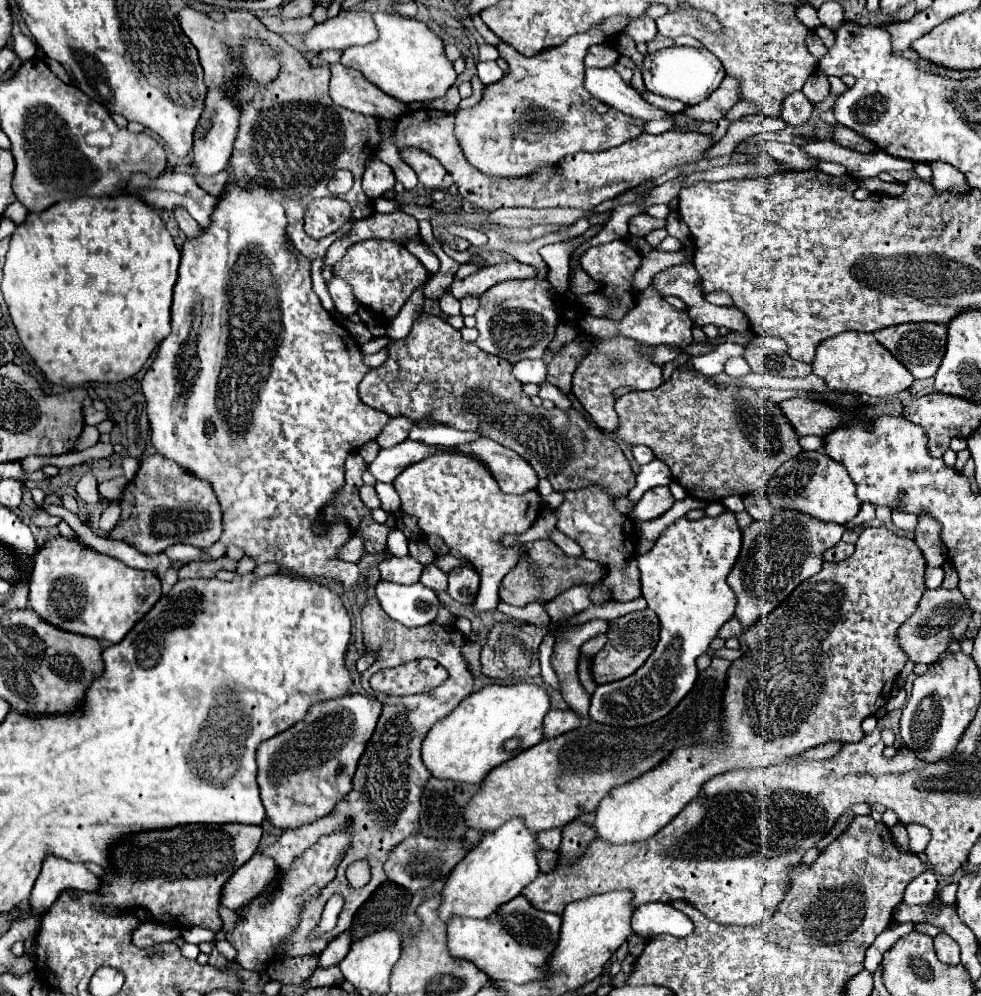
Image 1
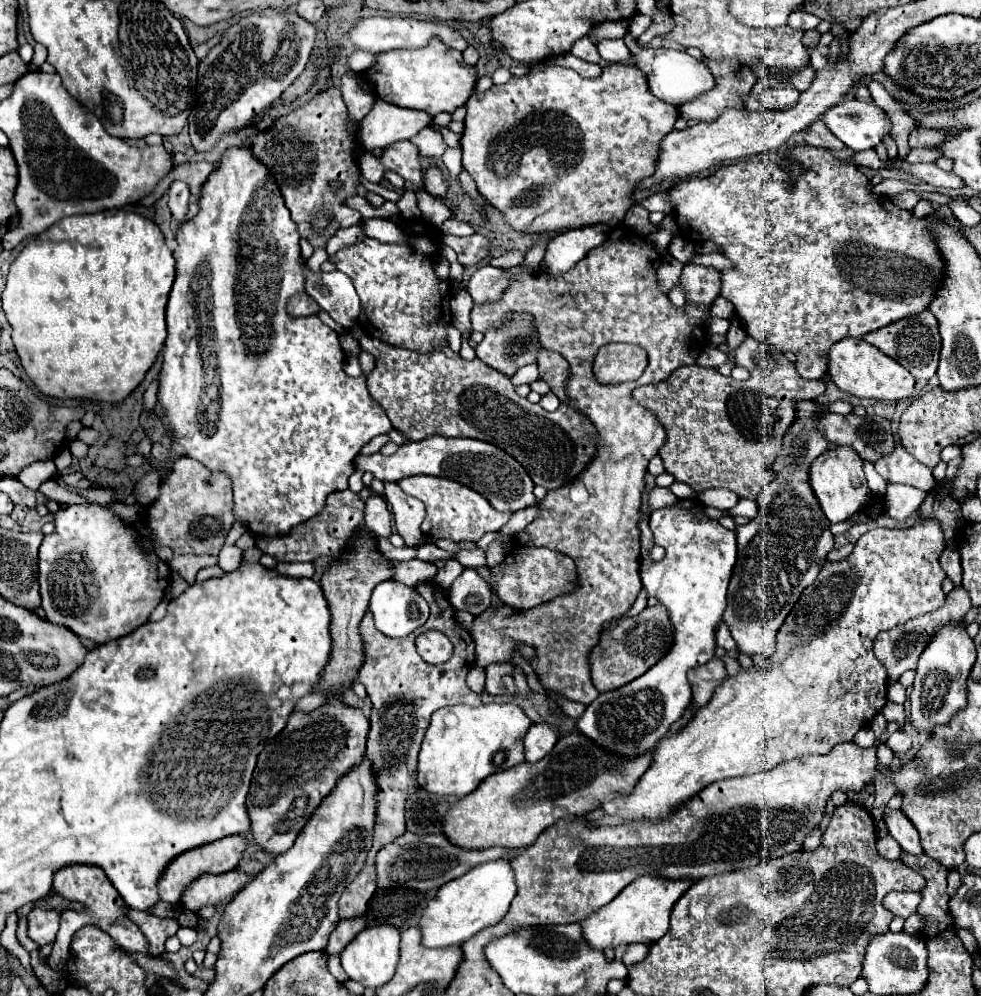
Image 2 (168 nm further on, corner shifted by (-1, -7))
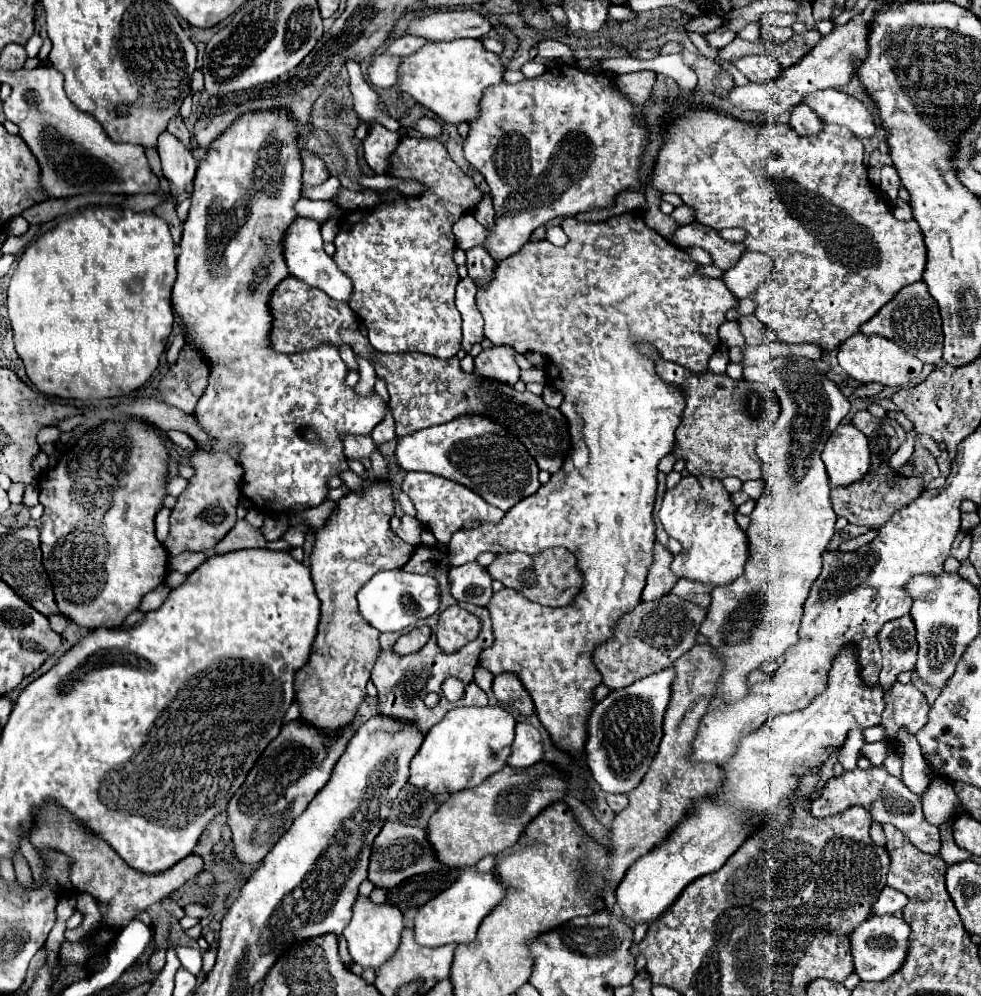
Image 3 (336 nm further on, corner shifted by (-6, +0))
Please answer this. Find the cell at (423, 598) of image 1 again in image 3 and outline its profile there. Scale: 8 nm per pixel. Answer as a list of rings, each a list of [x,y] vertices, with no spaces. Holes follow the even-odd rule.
[[[384,570],[374,574],[356,594],[358,612],[380,632],[398,632],[432,616],[440,606],[440,588],[432,576],[410,574],[404,570]]]

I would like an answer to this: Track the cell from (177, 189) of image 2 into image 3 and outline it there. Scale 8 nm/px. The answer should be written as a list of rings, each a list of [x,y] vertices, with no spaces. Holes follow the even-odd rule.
[[[170,132],[160,134],[156,150],[162,158],[164,176],[178,188],[192,192],[192,180],[196,176],[196,166],[198,166],[192,150]]]

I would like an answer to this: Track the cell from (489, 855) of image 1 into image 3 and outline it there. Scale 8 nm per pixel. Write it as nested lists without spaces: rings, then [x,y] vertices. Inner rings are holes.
[[[464,868],[458,880],[440,892],[436,898],[426,902],[414,918],[414,940],[422,946],[444,946],[444,944],[470,944],[482,918],[506,896],[506,886],[500,884],[496,874],[480,874],[476,868]]]

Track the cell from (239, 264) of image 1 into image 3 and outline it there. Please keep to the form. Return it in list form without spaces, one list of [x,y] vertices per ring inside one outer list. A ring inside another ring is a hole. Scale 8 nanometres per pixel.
[[[272,108],[272,110],[256,110],[256,112],[246,112],[242,114],[238,120],[234,120],[234,124],[230,128],[226,128],[208,148],[206,156],[200,160],[196,176],[194,176],[194,192],[192,192],[192,204],[190,204],[190,212],[188,212],[188,220],[184,222],[184,232],[182,232],[182,242],[180,242],[180,256],[176,262],[178,268],[178,278],[174,282],[174,290],[172,290],[172,304],[182,320],[182,328],[186,330],[186,340],[196,344],[198,350],[208,358],[210,362],[210,382],[208,388],[204,392],[204,396],[198,400],[196,404],[196,418],[202,424],[202,428],[206,432],[210,432],[218,444],[214,446],[216,452],[228,452],[230,446],[240,444],[242,452],[242,468],[244,468],[244,484],[242,492],[252,500],[252,504],[258,510],[288,510],[294,504],[310,504],[310,506],[318,506],[320,502],[324,502],[326,498],[326,480],[330,476],[336,476],[338,470],[346,470],[346,456],[342,452],[342,436],[344,434],[370,434],[372,428],[384,418],[386,412],[386,404],[382,402],[382,398],[378,394],[372,396],[356,396],[354,388],[348,388],[344,384],[346,378],[346,366],[338,354],[338,348],[322,344],[322,348],[314,348],[314,350],[306,350],[306,352],[298,352],[298,354],[278,354],[272,352],[272,348],[268,348],[268,334],[270,334],[270,324],[272,324],[272,316],[270,316],[270,308],[268,308],[268,300],[270,300],[270,292],[276,288],[276,284],[280,284],[280,280],[284,280],[288,276],[288,268],[284,264],[282,258],[282,238],[286,228],[292,224],[292,220],[298,216],[294,210],[296,200],[300,198],[300,188],[302,188],[302,156],[300,152],[300,138],[298,138],[298,128],[294,124],[294,118],[290,112],[286,112],[286,108]],[[302,428],[310,428],[314,432],[318,432],[320,436],[320,444],[312,444],[308,440],[302,438]]]

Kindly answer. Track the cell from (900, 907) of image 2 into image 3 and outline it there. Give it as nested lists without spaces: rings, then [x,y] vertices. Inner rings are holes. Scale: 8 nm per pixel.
[[[886,886],[880,892],[880,898],[872,904],[872,912],[878,914],[878,916],[880,914],[894,914],[894,912],[898,912],[898,910],[904,908],[906,900],[908,900],[908,896],[902,896],[902,892]]]

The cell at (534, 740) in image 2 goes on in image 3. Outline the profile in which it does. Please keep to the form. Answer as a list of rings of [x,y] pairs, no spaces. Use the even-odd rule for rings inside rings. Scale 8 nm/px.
[[[520,722],[516,724],[516,736],[512,742],[512,754],[506,760],[506,766],[512,768],[528,768],[536,764],[542,758],[542,744],[540,744],[540,732],[526,724]]]

